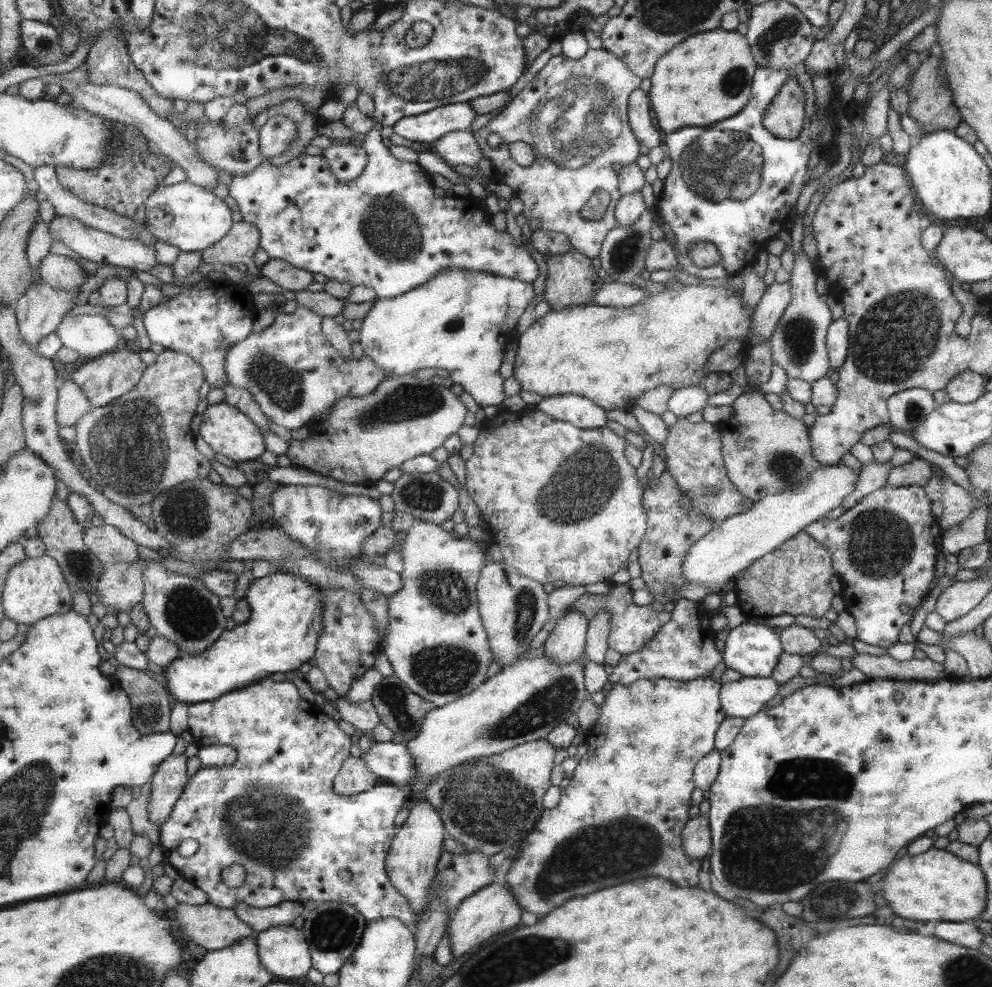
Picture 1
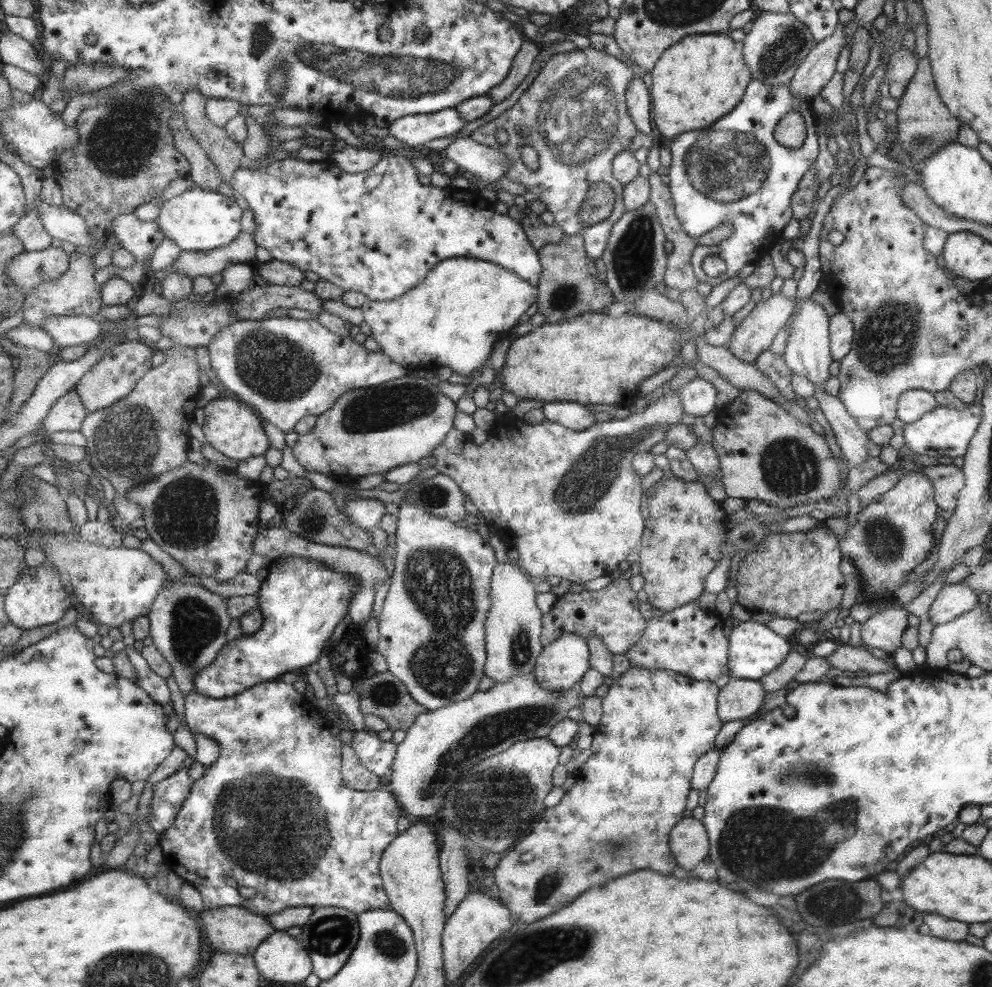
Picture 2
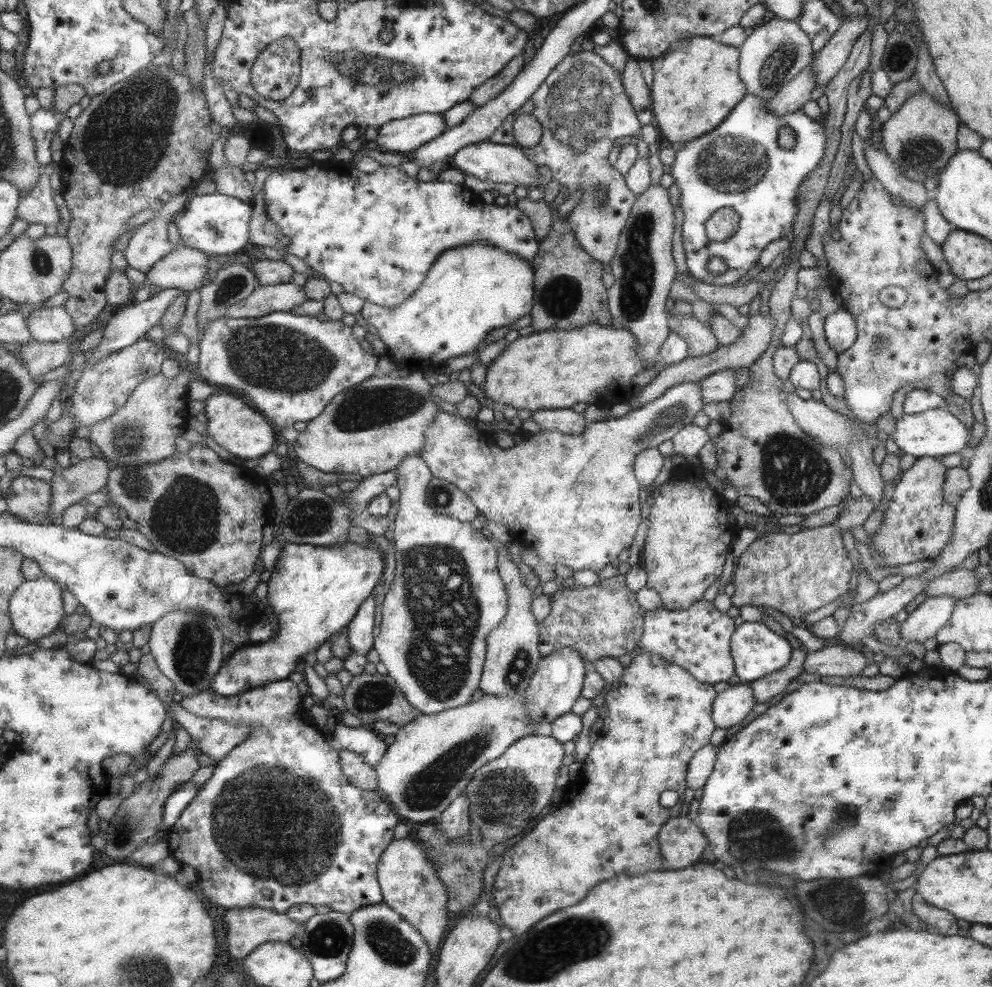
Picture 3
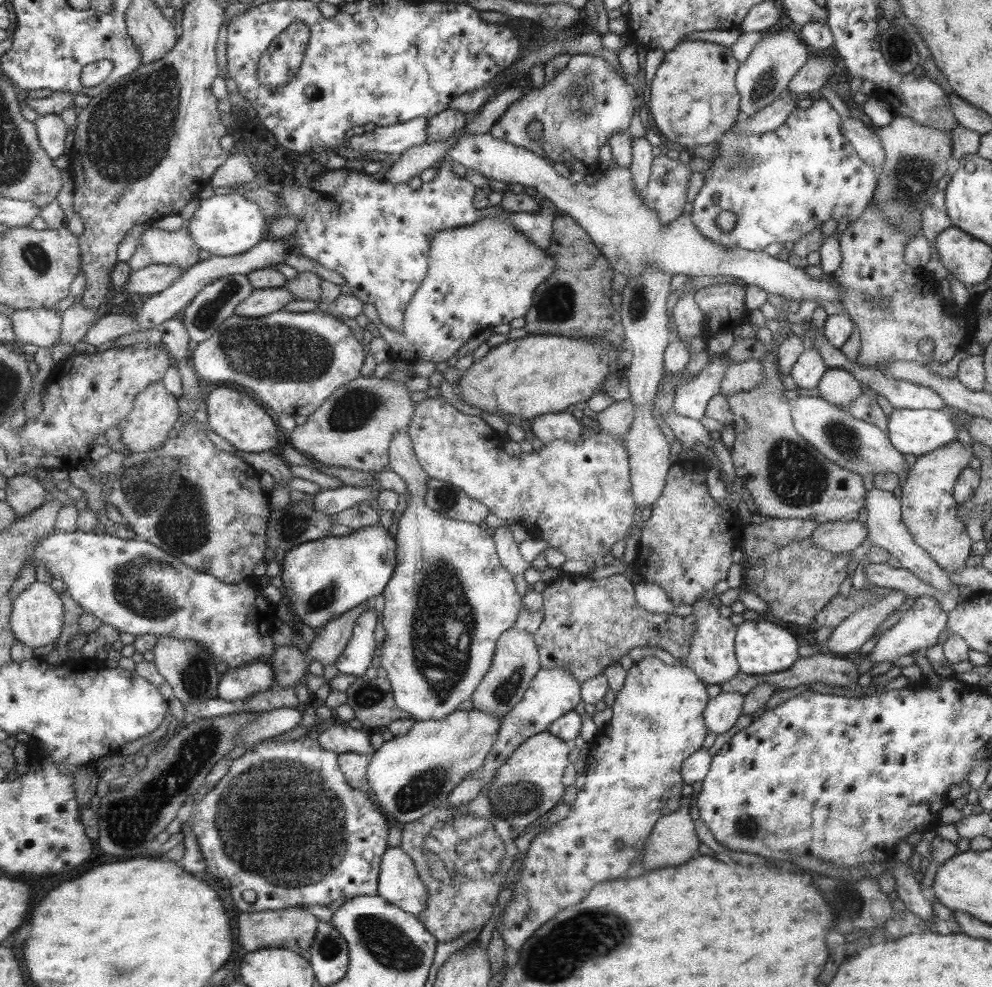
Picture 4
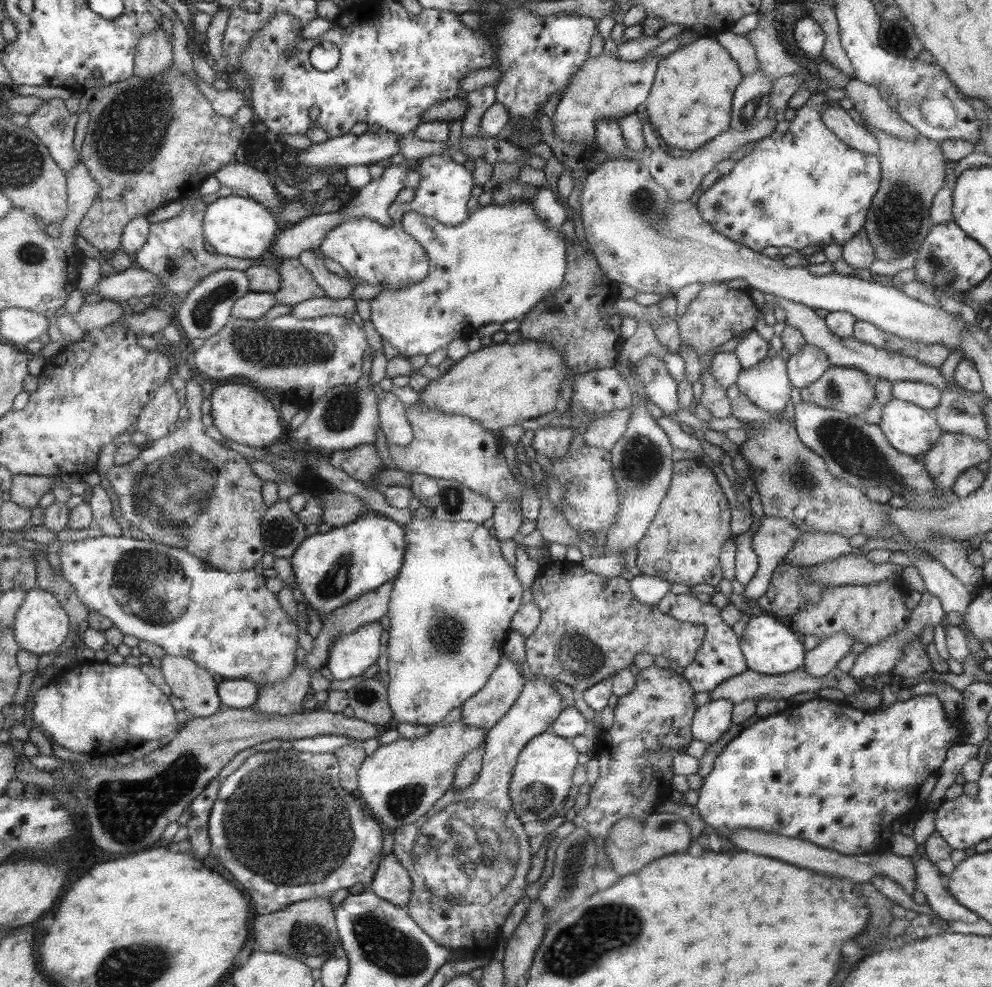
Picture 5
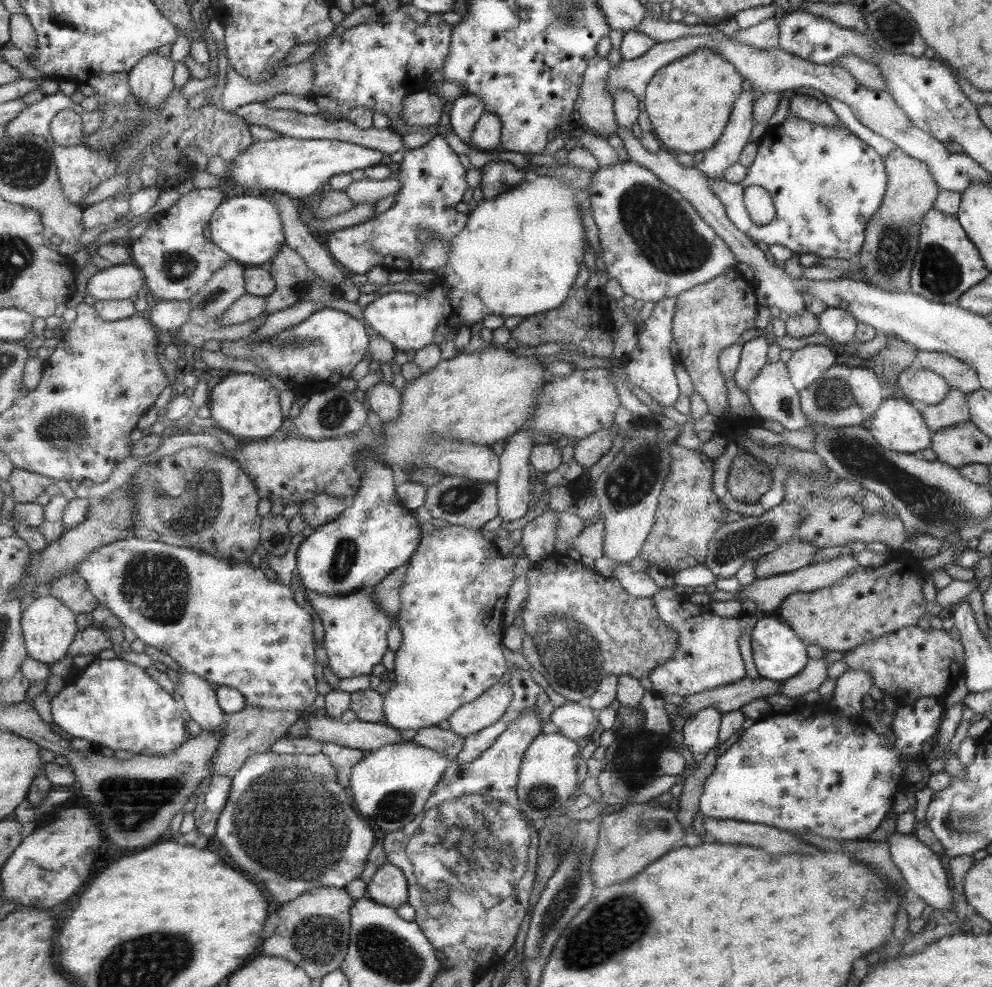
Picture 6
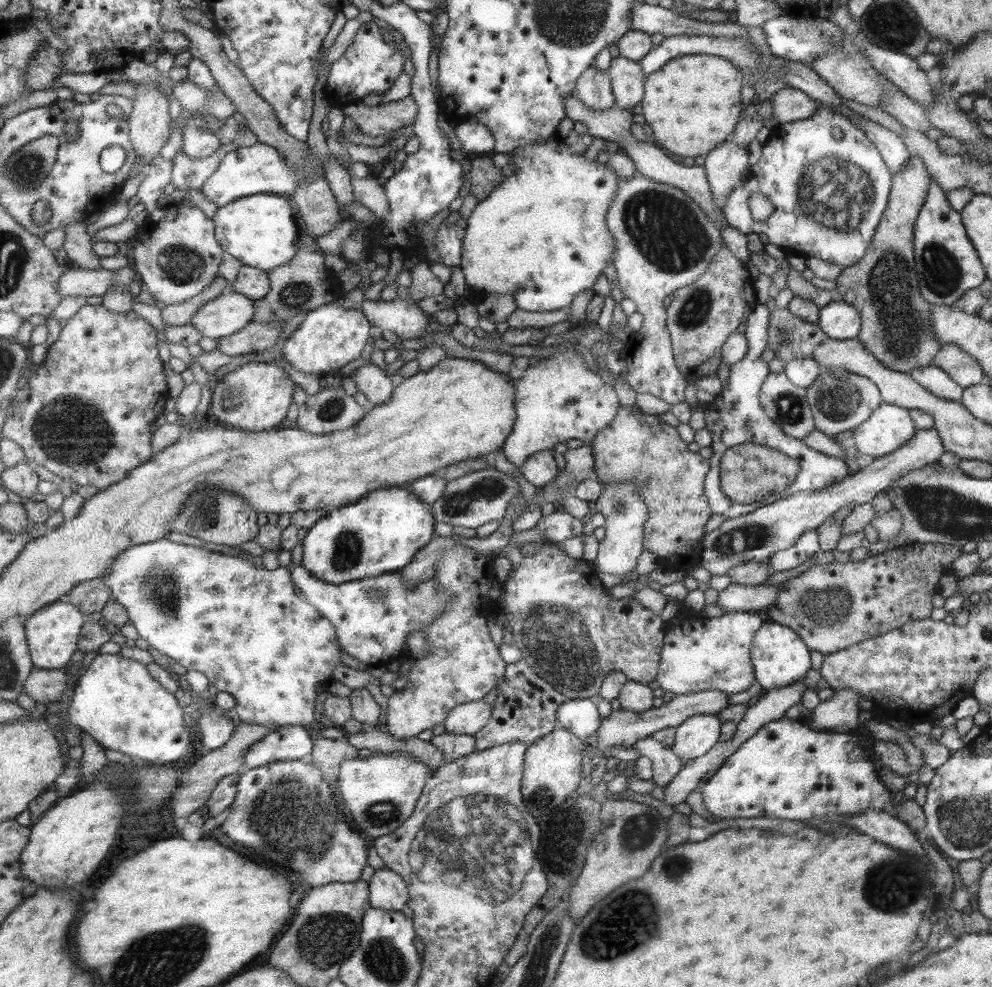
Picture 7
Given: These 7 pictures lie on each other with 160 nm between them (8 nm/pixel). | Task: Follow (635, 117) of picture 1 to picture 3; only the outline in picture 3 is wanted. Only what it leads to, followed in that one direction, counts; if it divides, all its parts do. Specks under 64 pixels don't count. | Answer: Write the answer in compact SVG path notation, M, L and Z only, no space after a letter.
M627 57L623 70L623 88L626 88L627 96L630 96L631 104L634 104L639 124L645 126L653 120L650 90L645 85L636 62L636 58Z

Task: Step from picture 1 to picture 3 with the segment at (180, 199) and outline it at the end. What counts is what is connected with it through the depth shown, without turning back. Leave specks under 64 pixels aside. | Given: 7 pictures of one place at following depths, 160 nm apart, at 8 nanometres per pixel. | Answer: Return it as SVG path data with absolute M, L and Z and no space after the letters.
M215 192L191 198L187 207L177 215L174 222L183 237L183 244L199 249L217 259L226 259L240 254L249 244L253 215L253 204L234 196Z

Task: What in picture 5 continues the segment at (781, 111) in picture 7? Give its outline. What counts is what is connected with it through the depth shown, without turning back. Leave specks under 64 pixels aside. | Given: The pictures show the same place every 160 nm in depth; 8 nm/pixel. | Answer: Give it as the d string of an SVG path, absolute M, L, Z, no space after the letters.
M828 106L819 112L825 128L830 129L847 146L862 153L877 154L875 137L861 124L856 123L840 106Z

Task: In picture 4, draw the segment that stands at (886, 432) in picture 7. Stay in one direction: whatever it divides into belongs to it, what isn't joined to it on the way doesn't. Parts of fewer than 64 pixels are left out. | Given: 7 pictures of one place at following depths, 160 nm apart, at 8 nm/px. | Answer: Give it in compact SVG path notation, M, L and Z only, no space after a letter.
M897 410L887 419L890 443L902 454L926 455L956 438L956 427L944 410Z

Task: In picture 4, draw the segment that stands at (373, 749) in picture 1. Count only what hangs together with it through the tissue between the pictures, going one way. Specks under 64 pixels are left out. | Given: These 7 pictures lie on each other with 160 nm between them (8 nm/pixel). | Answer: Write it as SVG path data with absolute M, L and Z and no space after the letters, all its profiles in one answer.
M344 723L332 725L319 736L319 745L327 751L335 753L368 754L374 753L369 743L370 731L368 729L354 729L347 727Z

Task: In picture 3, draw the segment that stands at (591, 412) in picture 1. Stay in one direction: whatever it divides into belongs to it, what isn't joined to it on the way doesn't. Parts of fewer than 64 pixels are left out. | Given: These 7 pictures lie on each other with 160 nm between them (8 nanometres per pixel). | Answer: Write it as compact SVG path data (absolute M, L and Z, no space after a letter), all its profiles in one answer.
M571 408L537 410L531 414L531 420L539 426L540 430L557 430L567 435L579 435L587 425L583 415L573 412Z

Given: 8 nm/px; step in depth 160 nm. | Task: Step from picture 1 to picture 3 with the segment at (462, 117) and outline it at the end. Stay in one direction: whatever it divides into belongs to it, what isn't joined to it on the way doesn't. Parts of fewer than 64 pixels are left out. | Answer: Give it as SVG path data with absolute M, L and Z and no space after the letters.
M423 113L415 116L408 116L407 118L390 120L389 123L382 124L381 127L376 129L377 135L374 140L371 141L370 146L378 150L405 154L437 138L445 130L446 123L441 114Z

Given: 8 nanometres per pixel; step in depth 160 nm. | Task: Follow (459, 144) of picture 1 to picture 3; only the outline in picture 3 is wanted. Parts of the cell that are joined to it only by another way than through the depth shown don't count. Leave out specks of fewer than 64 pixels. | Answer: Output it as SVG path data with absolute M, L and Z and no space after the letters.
M481 141L460 148L450 159L450 166L459 169L462 173L471 174L483 182L501 182L501 184L514 184L515 186L532 186L544 189L546 183L541 182L538 175L538 166L523 154L519 146L504 145Z

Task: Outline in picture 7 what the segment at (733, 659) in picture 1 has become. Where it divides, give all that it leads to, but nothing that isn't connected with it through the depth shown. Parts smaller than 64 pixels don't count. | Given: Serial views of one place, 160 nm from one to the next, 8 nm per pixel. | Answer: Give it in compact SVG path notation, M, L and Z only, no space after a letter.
M770 621L763 623L751 643L750 651L751 664L754 664L755 669L755 682L766 691L797 683L809 670L809 650L806 643L798 633L787 628L787 625Z

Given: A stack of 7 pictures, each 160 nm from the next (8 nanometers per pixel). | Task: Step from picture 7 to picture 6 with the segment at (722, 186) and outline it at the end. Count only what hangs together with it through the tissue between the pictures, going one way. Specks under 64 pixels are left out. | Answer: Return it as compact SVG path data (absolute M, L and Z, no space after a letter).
M751 89L738 96L735 108L731 110L731 124L727 124L727 132L723 132L723 140L719 140L719 144L714 144L709 151L705 151L702 160L695 164L710 181L723 179L725 168L739 160L741 148L747 144L749 132L753 128L755 96Z

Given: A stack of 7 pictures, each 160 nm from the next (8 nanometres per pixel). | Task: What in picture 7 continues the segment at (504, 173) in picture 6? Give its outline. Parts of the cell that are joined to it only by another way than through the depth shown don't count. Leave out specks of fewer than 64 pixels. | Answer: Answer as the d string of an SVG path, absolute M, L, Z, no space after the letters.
M481 156L470 160L468 169L468 194L478 201L484 201L487 195L505 178L499 169L493 166L489 157Z

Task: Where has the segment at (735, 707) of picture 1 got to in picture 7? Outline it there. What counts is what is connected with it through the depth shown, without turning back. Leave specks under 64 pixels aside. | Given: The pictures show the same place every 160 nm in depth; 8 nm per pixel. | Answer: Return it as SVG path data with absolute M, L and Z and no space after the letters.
M693 715L675 727L671 753L683 764L706 755L719 742L722 721L715 715Z

